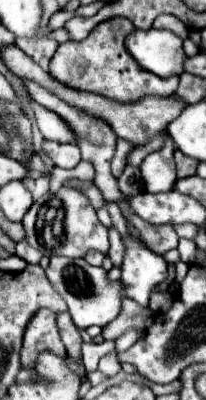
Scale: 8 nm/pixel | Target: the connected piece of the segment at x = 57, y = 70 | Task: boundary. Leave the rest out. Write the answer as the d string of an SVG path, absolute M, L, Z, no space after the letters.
M112 18L106 22L100 22L84 42L60 44L58 52L54 54L50 62L50 76L68 88L100 94L108 100L116 100L124 104L138 102L144 96L160 96L160 98L172 96L178 88L180 76L160 78L144 70L126 50L124 40L134 30L136 28L128 18Z

